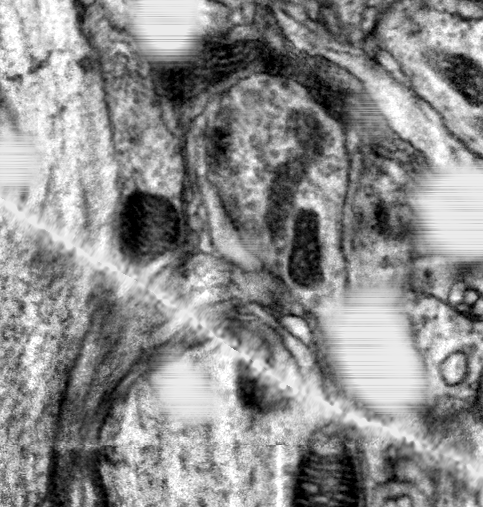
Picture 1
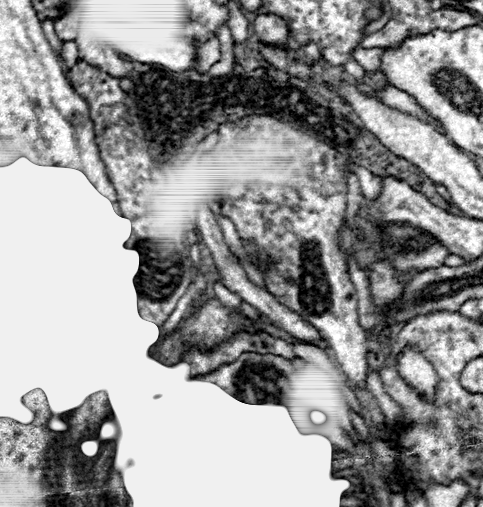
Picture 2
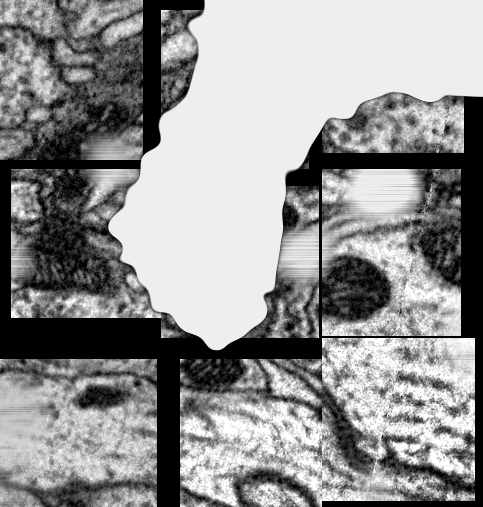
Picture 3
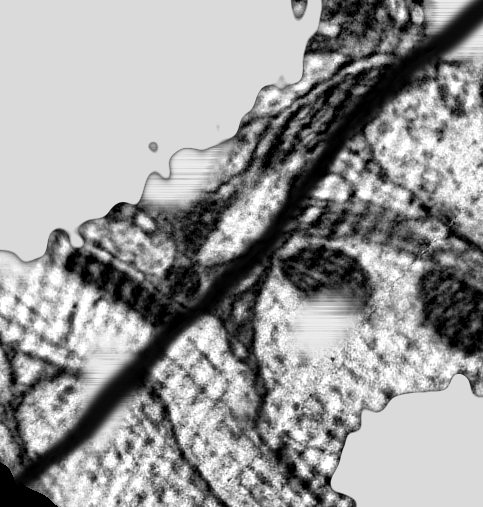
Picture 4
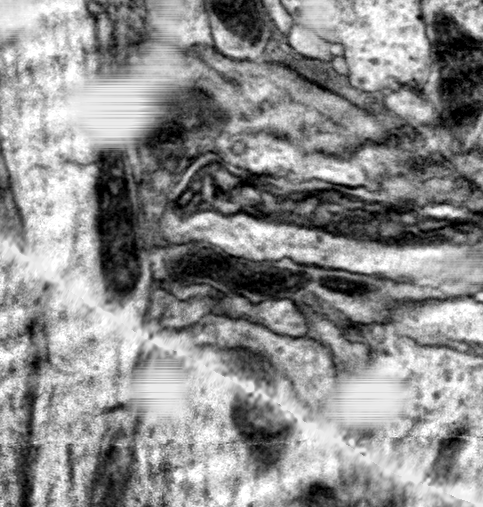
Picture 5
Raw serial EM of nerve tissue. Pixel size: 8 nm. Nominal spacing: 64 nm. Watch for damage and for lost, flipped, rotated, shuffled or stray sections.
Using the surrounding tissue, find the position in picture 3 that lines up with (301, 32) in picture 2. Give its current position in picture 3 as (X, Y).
(8, 115)

